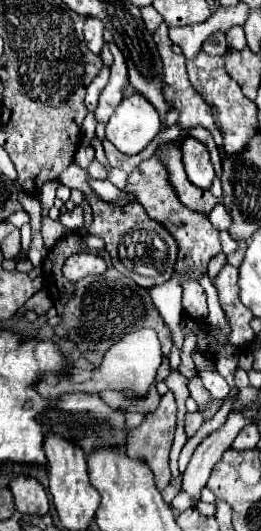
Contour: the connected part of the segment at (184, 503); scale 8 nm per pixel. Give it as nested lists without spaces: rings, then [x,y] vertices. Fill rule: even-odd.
[[[179,492],[175,498],[173,498],[173,510],[177,510],[177,512],[183,512],[185,508],[193,508],[193,506],[197,506],[197,500],[191,500],[185,492]]]

